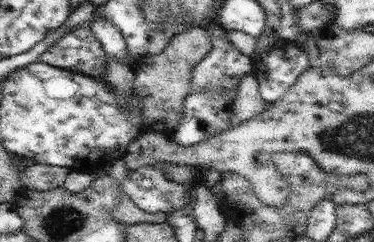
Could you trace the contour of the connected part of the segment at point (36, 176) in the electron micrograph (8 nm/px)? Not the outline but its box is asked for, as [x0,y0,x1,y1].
[20,164,73,191]

